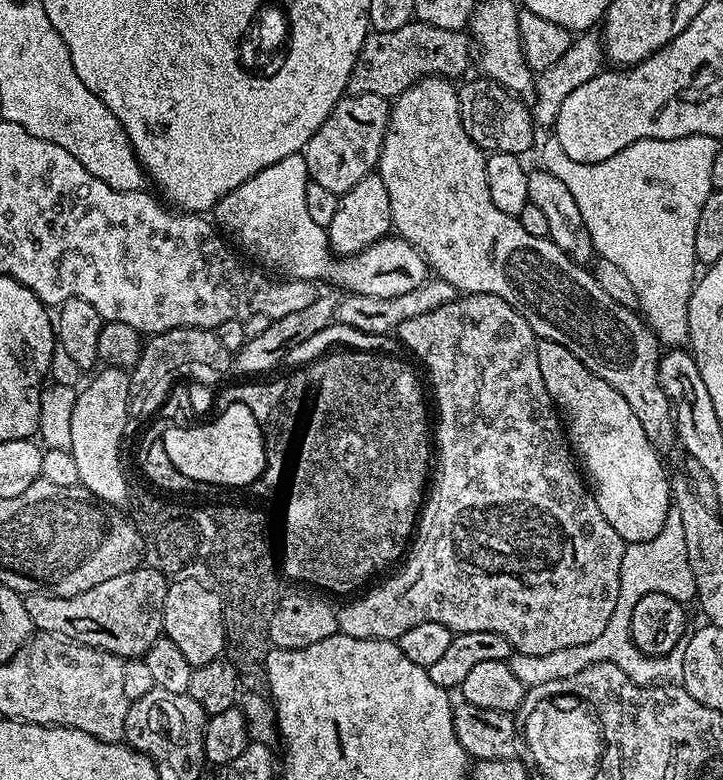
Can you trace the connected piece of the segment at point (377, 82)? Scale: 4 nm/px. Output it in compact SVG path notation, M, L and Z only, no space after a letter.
M413 19L411 24L398 26L398 30L369 31L362 42L362 50L358 50L354 70L350 70L347 95L378 94L395 98L427 76L463 77L471 60L473 63L474 45L469 33L464 30L451 32Z

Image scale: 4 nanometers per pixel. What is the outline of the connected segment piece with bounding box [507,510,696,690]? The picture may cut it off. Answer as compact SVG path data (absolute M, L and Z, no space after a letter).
M675 510L669 511L662 530L658 530L658 534L654 534L654 538L650 538L646 542L629 544L625 547L622 554L618 603L614 606L614 614L610 614L610 622L606 622L606 630L602 630L602 634L598 634L598 638L594 638L594 642L586 642L582 646L570 646L566 650L558 650L554 654L522 654L516 652L507 659L510 670L514 670L518 682L522 682L525 689L528 690L537 688L540 683L558 682L570 678L574 674L586 670L586 666L598 662L610 662L614 666L618 666L618 670L622 670L622 674L626 674L626 678L630 678L635 684L640 684L644 688L650 688L653 684L675 684L683 681L682 662L686 658L686 643L682 642L677 648L670 650L664 656L647 656L642 654L642 650L638 650L638 646L632 640L630 618L634 614L634 606L638 606L638 598L646 598L646 594L666 594L677 598L685 598L684 596L692 598L696 595L694 574L690 570L688 555L686 554L686 538L682 534L682 518Z

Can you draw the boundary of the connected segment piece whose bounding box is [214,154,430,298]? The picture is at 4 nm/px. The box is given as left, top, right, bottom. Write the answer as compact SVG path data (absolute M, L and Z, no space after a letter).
M303 155L282 158L274 166L266 166L266 170L254 174L242 182L242 186L223 196L214 209L215 223L221 233L248 248L249 254L253 256L251 259L257 265L265 269L273 268L268 270L280 272L276 274L283 274L293 280L329 280L344 288L342 290L345 293L394 298L394 294L406 294L406 290L414 290L414 286L422 286L422 282L429 279L430 269L420 252L392 234L353 255L343 258L333 255L328 247L326 229L318 226L318 222L314 222L306 211L308 183L310 181Z

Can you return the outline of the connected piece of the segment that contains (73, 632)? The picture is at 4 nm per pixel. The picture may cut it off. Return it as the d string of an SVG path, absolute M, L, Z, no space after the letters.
M141 566L118 578L73 596L24 596L33 629L56 632L91 648L101 648L121 658L140 658L164 630L164 603L170 580L155 566Z

